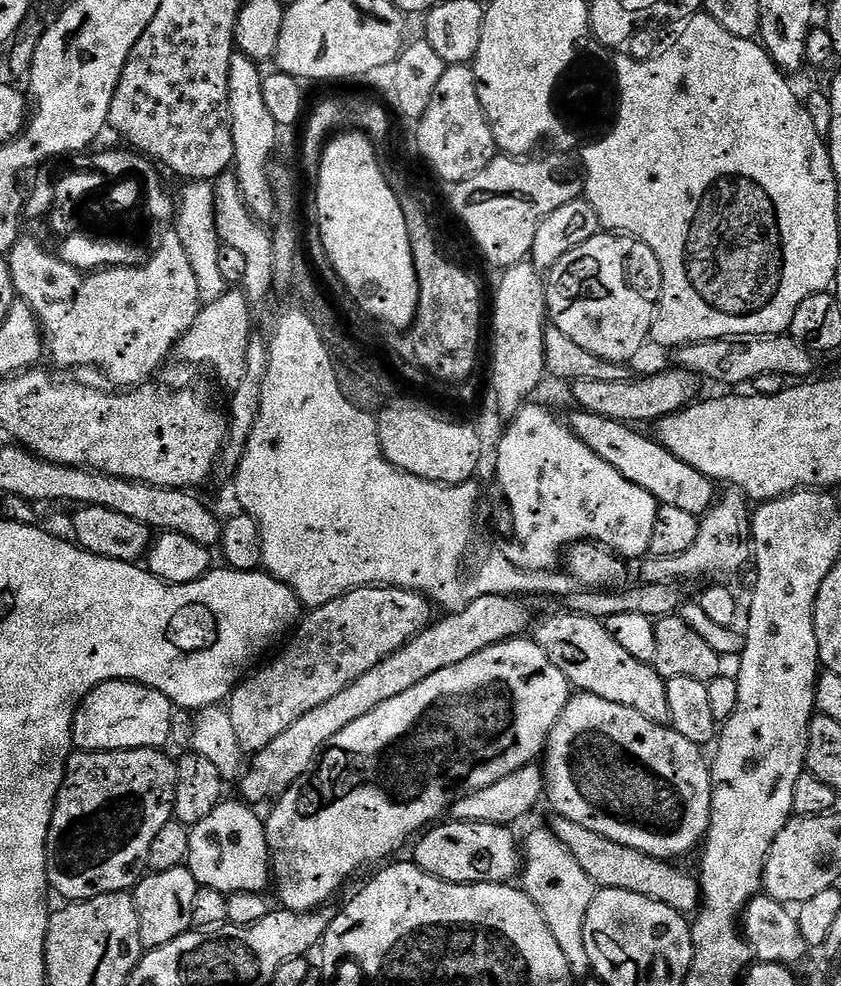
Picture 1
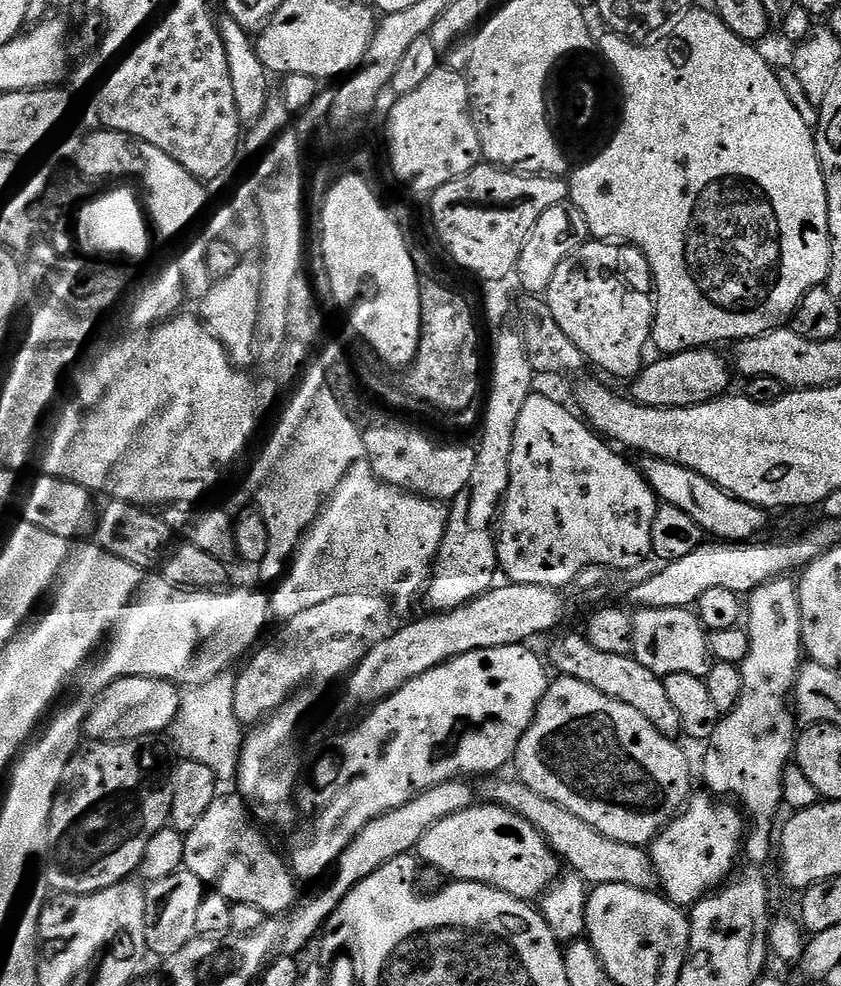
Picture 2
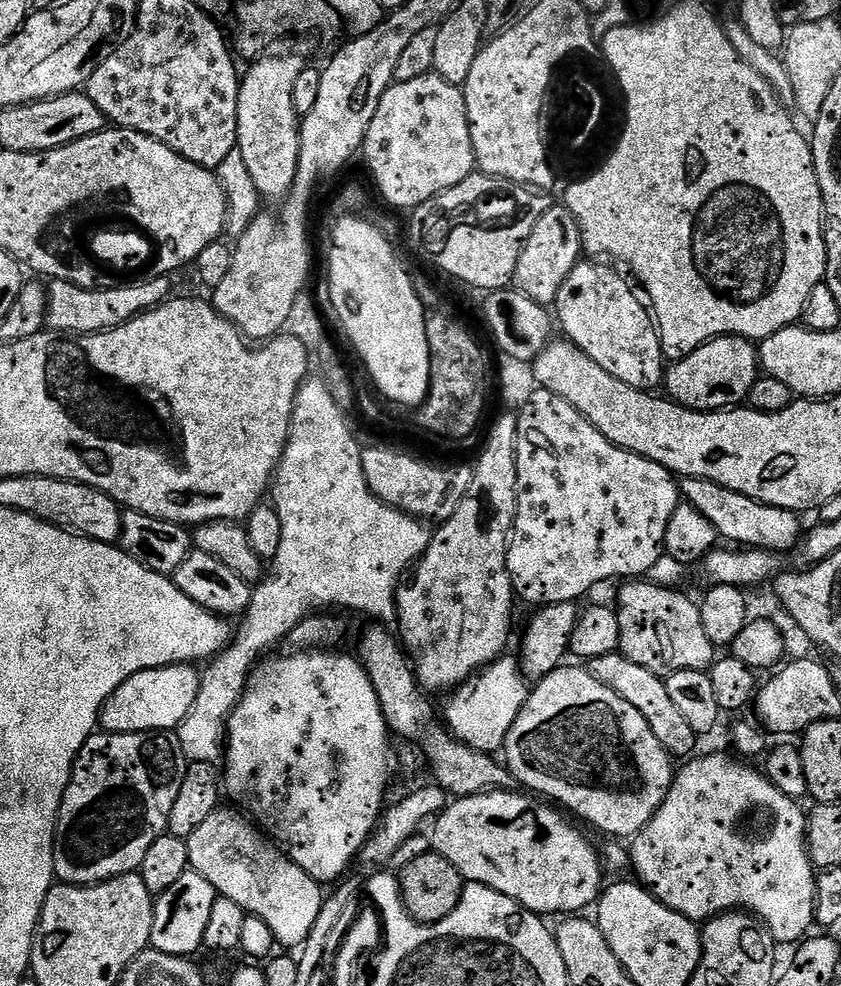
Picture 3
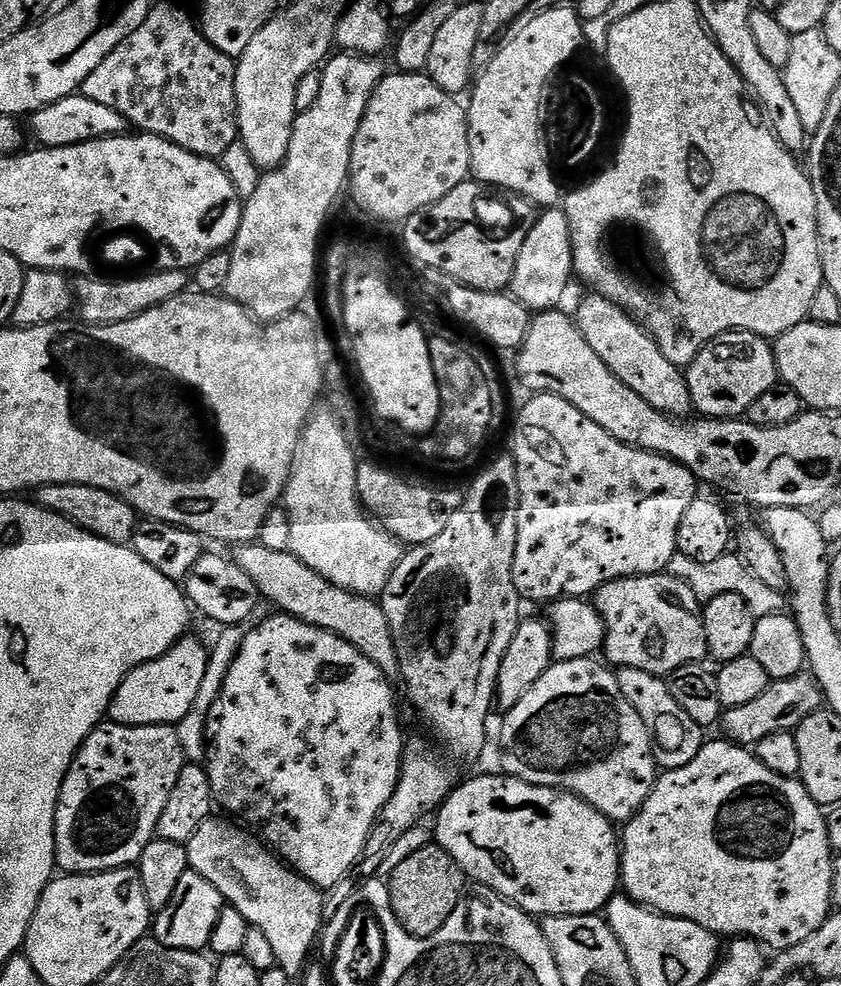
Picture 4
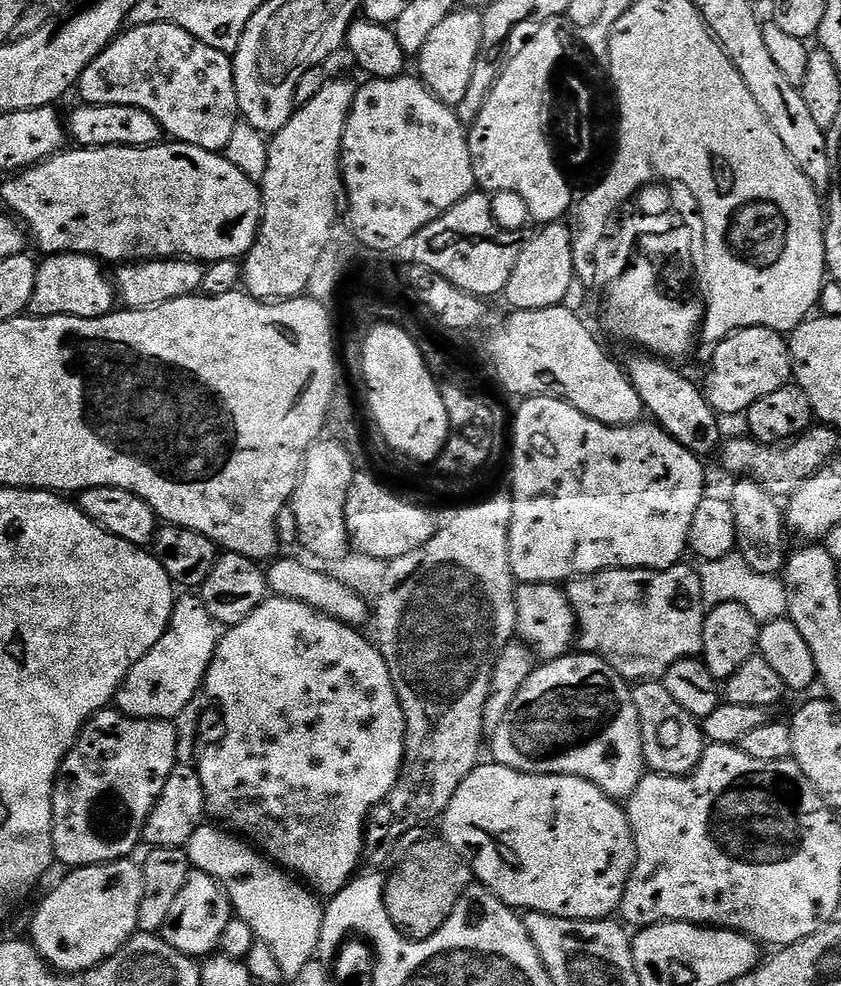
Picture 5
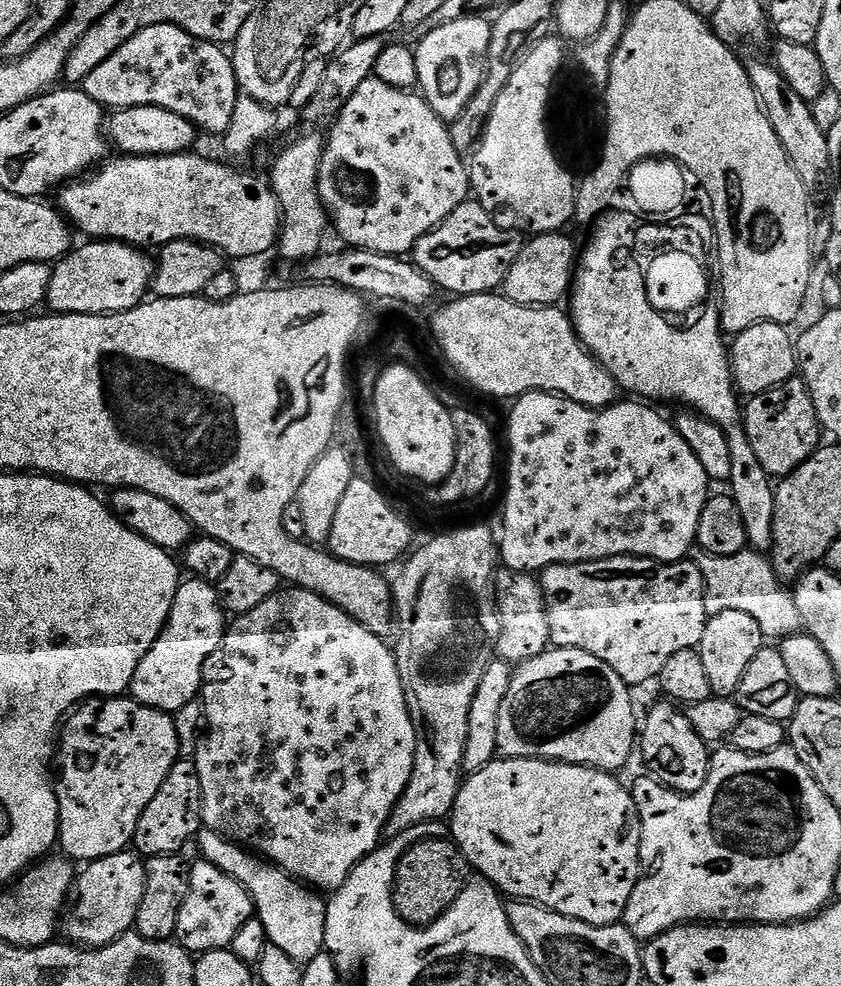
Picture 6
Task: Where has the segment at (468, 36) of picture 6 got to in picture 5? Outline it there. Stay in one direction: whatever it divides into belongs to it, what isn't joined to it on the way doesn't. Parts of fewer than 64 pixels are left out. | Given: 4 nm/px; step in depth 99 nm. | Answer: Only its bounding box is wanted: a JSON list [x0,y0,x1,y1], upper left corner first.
[418,10,482,106]

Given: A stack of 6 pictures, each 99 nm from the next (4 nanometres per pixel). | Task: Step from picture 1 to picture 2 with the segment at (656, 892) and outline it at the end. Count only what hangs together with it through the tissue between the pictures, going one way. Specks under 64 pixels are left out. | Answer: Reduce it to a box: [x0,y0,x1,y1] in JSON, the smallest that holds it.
[478,774,657,891]

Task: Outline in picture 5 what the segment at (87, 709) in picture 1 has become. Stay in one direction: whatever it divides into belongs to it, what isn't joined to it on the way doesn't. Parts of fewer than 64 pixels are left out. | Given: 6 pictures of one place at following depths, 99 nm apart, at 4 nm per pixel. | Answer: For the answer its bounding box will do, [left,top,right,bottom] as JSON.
[115,594,218,721]

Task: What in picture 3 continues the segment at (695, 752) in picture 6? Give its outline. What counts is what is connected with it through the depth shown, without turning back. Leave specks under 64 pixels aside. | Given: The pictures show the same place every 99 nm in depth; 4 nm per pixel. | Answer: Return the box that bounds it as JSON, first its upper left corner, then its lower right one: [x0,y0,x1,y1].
[586,652,698,758]

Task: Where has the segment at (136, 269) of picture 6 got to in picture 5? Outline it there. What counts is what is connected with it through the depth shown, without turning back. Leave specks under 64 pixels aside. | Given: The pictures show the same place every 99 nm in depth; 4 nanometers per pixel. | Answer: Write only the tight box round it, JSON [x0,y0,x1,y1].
[28,252,118,318]

